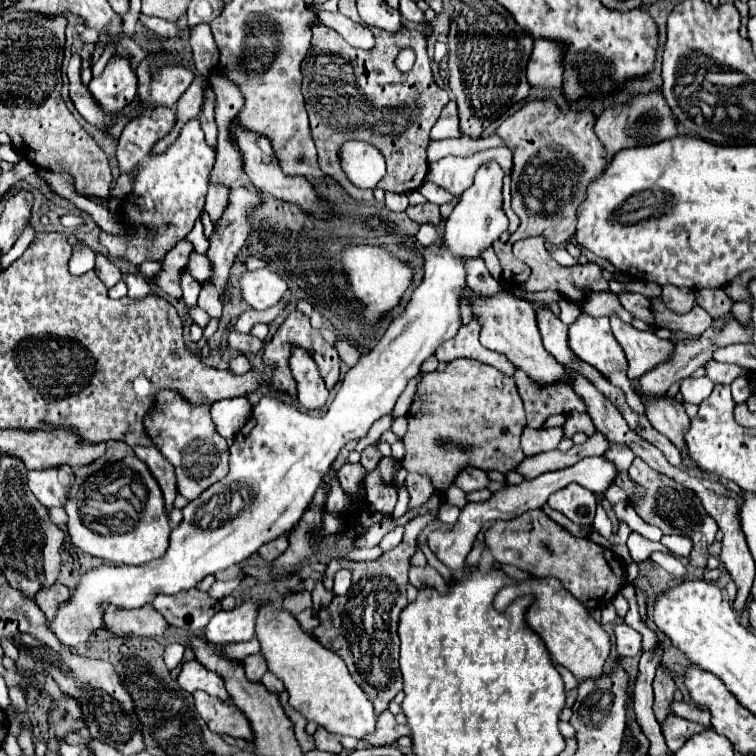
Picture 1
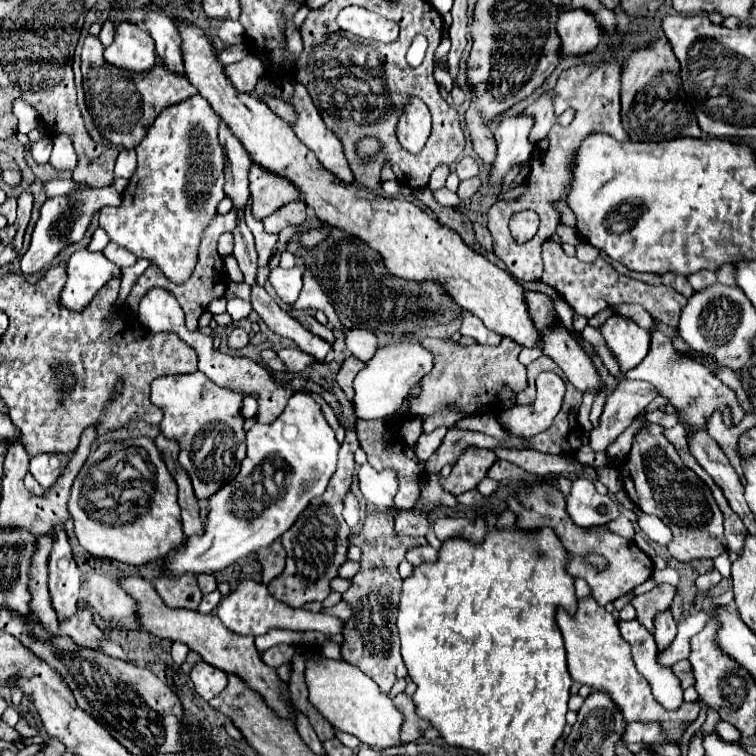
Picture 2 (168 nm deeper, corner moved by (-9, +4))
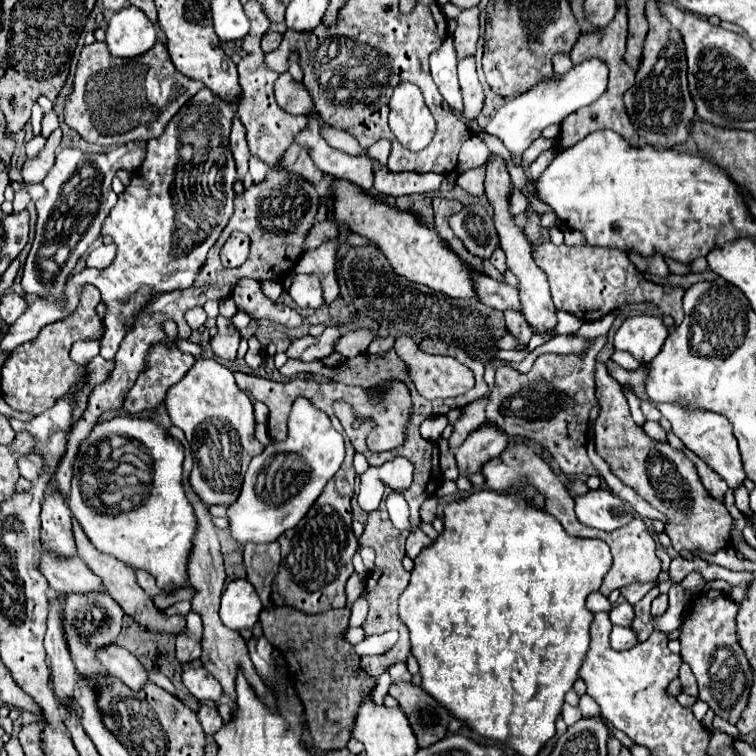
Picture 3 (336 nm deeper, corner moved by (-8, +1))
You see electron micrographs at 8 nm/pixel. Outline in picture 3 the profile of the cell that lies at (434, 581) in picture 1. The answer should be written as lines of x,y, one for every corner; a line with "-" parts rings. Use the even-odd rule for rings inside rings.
417,528
417,530
411,532
409,538
407,538
407,554
409,554
411,558
417,558
419,552
421,552
423,548
427,548
429,544
431,544
431,540

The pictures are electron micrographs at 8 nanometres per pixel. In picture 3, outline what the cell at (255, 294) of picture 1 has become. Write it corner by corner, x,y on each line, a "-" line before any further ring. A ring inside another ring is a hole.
297,274
289,288
289,296
297,302
297,306
313,310
319,308
323,304
323,290
319,278
311,274

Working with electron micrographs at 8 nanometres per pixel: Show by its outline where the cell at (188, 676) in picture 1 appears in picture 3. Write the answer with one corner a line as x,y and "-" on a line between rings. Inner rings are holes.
189,668
183,672
183,684
197,700
219,700
223,694
221,684
205,668

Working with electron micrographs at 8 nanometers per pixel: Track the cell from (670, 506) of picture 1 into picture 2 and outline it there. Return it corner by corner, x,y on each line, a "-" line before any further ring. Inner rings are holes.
646,425
636,433
632,451
620,467
620,475
624,489
634,505
638,505
644,513
660,517
672,531
674,539
668,545
672,557
676,557
678,561
714,561
728,549
724,541
722,513
710,493
710,487
682,463
674,445
662,435
662,427

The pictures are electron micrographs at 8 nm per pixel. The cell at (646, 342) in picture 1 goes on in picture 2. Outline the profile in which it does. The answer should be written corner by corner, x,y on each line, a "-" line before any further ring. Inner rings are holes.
652,331
652,345
650,345
648,355
644,357
644,361
640,365
630,369
626,373
626,377
652,383
660,391
660,395
666,397
680,411
680,423
686,429
706,427
706,417
712,411
720,411
724,405
728,405
732,409
732,421
734,423
740,423
744,419
744,409
738,403
736,391
726,387
700,361
696,361
696,359
680,353
678,349
674,349
672,341
666,335
662,335
660,331

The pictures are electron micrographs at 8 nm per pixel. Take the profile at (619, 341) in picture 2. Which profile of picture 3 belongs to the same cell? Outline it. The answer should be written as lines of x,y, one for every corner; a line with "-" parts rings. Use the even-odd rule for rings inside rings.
637,314
629,316
615,334
615,348
631,352
641,364
651,362
665,338
669,336
669,328
663,324
661,316

